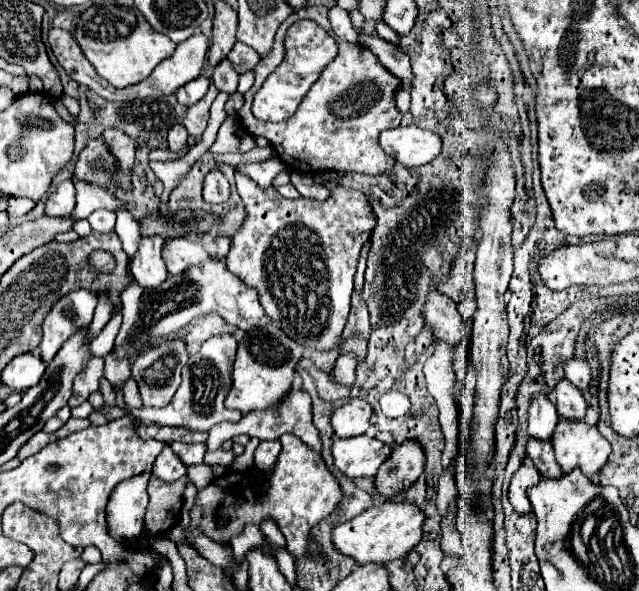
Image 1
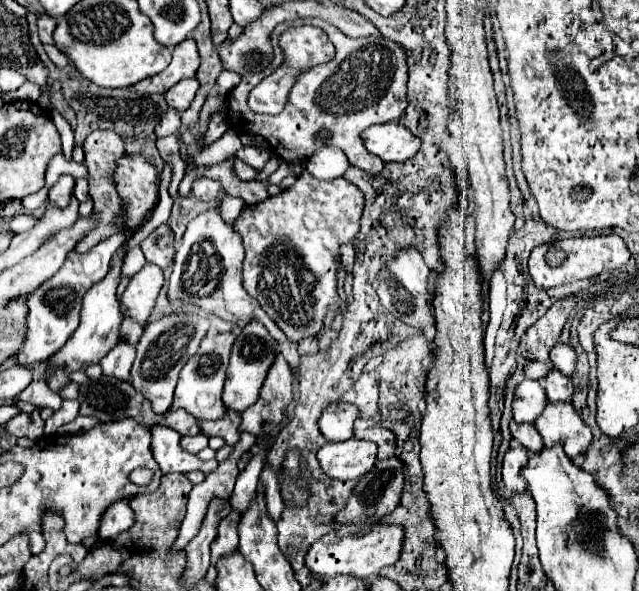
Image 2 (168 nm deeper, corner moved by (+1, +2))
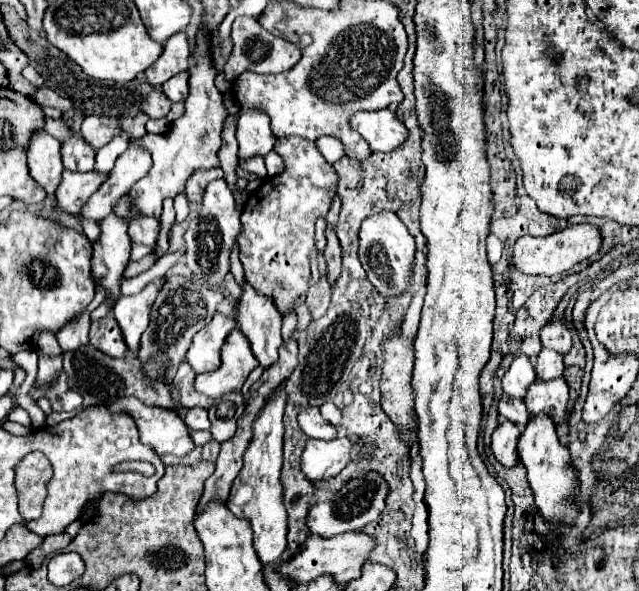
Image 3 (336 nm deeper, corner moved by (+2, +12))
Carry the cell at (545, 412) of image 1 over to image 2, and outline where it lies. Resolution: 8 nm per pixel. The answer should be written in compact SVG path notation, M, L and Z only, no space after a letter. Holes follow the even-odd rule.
M523 380L515 388L515 400L513 400L513 420L515 422L533 424L545 406L547 406L547 398L537 380Z

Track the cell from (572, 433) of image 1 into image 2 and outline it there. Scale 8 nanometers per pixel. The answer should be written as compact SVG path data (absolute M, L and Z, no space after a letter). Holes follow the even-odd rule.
M549 402L537 416L535 428L545 446L559 442L569 458L585 454L593 438L591 430L583 424L571 402Z

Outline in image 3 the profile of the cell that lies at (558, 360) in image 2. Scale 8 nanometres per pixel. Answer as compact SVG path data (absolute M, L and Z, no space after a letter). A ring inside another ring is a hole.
M548 322L542 328L540 338L542 338L542 346L544 348L556 350L562 356L568 354L570 348L572 348L572 336L570 336L570 330L566 328L564 322Z

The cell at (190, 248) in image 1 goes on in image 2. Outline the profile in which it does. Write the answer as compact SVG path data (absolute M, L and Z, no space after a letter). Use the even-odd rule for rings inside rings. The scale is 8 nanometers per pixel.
M161 224L157 230L153 230L143 242L141 242L141 250L147 258L147 262L153 262L159 268L167 268L173 260L175 248L173 248L173 232Z

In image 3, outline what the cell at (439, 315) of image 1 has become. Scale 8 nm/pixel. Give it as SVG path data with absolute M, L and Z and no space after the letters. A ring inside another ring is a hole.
M380 212L364 220L364 226L360 228L358 258L368 274L368 280L384 298L400 298L408 290L412 278L414 254L416 254L416 242L410 236L404 222L394 212Z

